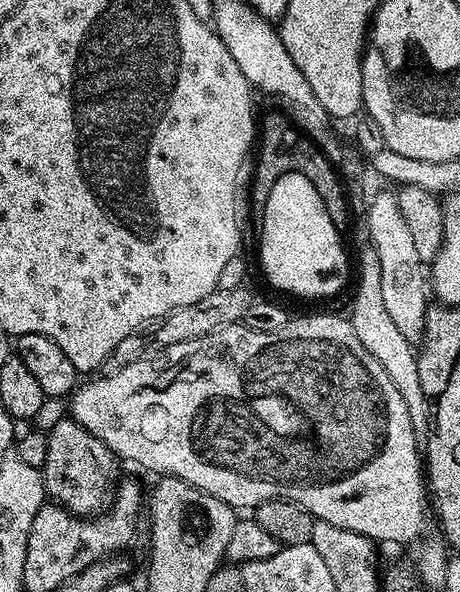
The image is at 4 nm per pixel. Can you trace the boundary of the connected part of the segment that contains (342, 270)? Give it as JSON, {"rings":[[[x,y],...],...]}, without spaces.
{"rings":[[[297,172],[290,174],[282,174],[282,178],[278,178],[278,182],[274,182],[274,186],[270,190],[270,198],[266,198],[266,206],[264,214],[259,221],[260,224],[260,264],[264,267],[264,272],[268,275],[268,280],[276,288],[281,288],[284,292],[289,292],[292,296],[332,296],[335,292],[340,292],[344,288],[344,283],[348,280],[348,256],[344,253],[344,244],[340,241],[341,229],[332,221],[330,214],[326,210],[326,206],[322,202],[322,198],[318,194],[318,190],[314,190],[314,182],[310,182],[310,178],[306,178]]]}

